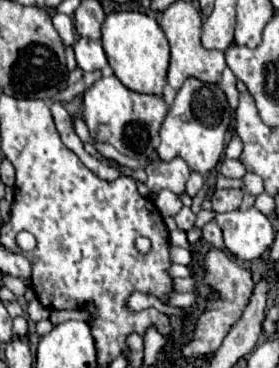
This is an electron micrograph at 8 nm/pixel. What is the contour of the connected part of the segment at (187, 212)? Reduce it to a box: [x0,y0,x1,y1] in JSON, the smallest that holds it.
[175,208,195,232]

